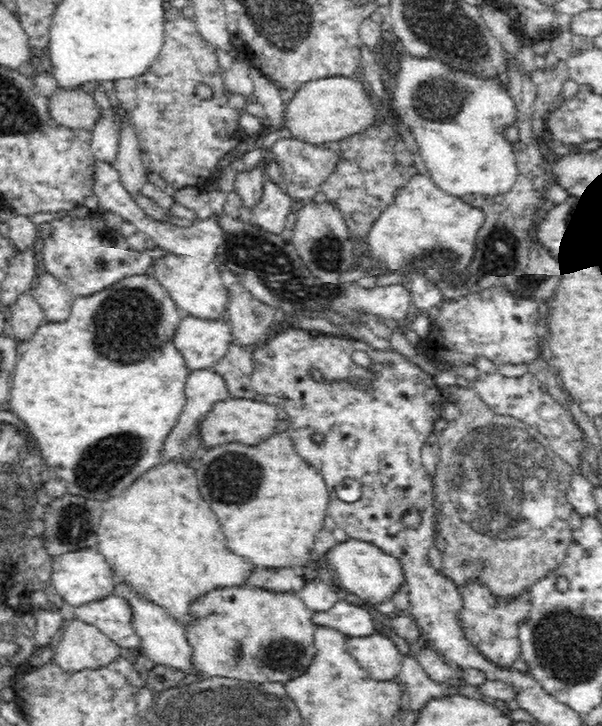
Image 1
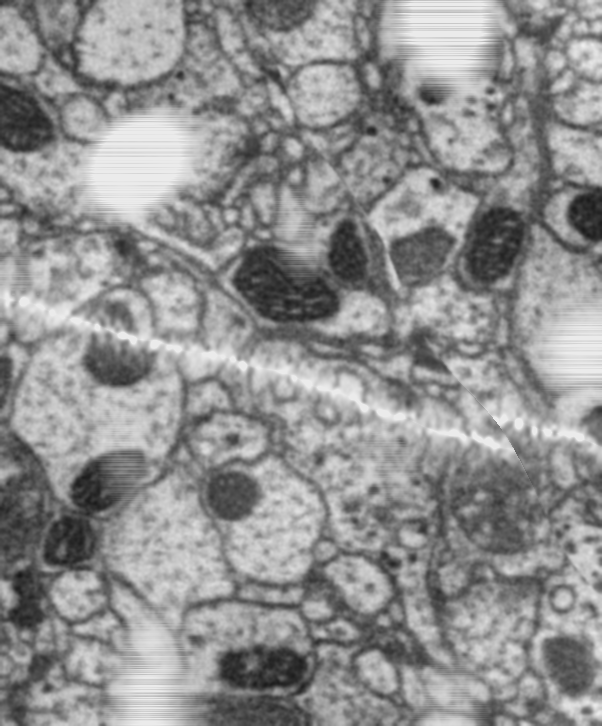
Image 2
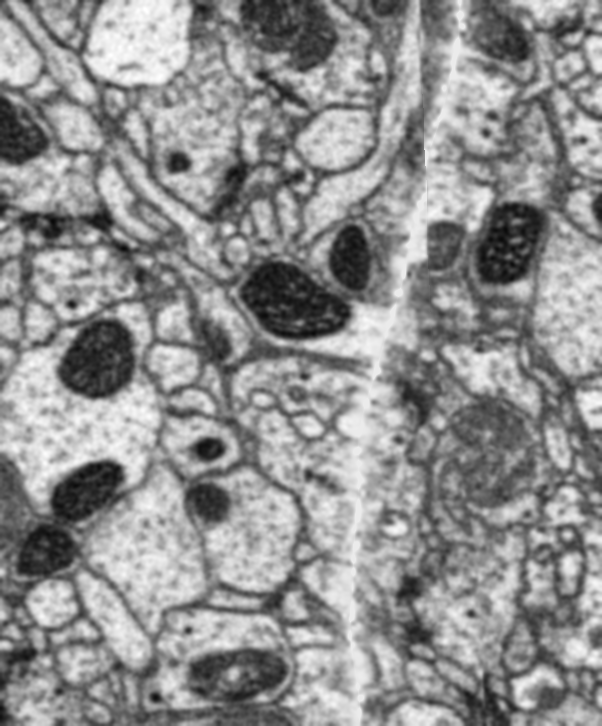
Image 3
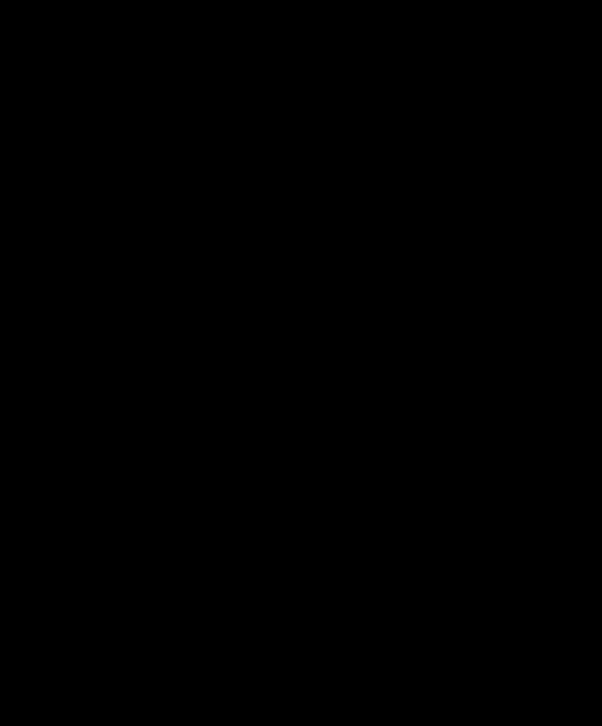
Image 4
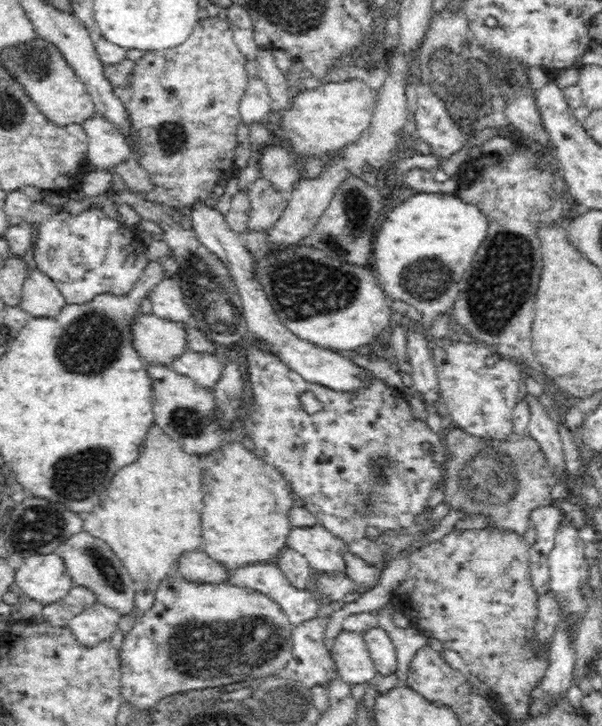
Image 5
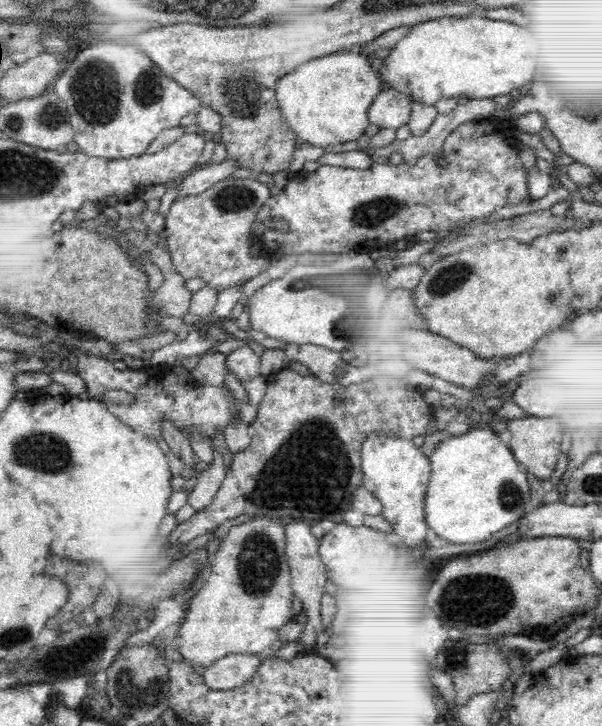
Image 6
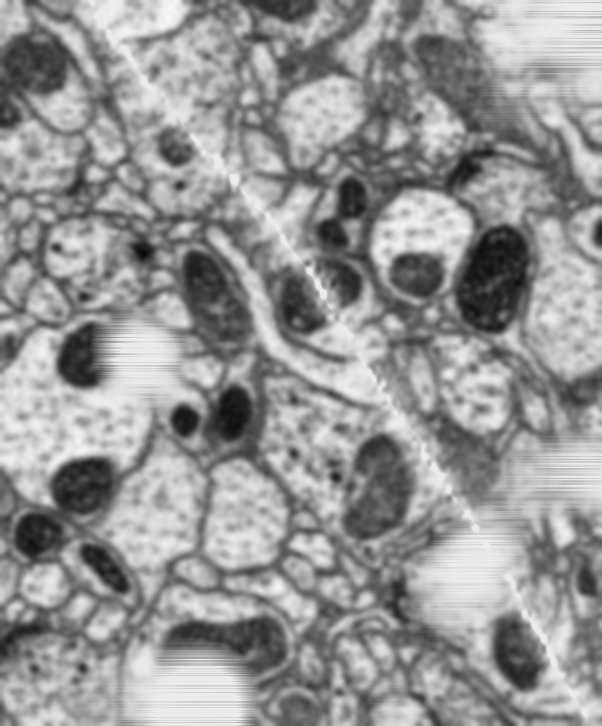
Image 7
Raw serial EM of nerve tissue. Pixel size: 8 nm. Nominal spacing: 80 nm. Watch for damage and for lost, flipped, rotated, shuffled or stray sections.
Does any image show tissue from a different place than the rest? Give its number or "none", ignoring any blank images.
6

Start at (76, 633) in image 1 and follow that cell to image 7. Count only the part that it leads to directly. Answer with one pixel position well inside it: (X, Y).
(112, 615)

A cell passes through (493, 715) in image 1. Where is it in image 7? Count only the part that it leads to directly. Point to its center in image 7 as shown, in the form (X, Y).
(401, 722)

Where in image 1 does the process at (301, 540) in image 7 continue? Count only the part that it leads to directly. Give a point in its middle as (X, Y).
(364, 569)

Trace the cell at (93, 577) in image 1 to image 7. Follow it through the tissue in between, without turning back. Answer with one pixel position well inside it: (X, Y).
(46, 585)

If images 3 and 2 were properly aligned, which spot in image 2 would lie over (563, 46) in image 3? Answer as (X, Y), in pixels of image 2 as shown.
(544, 54)

